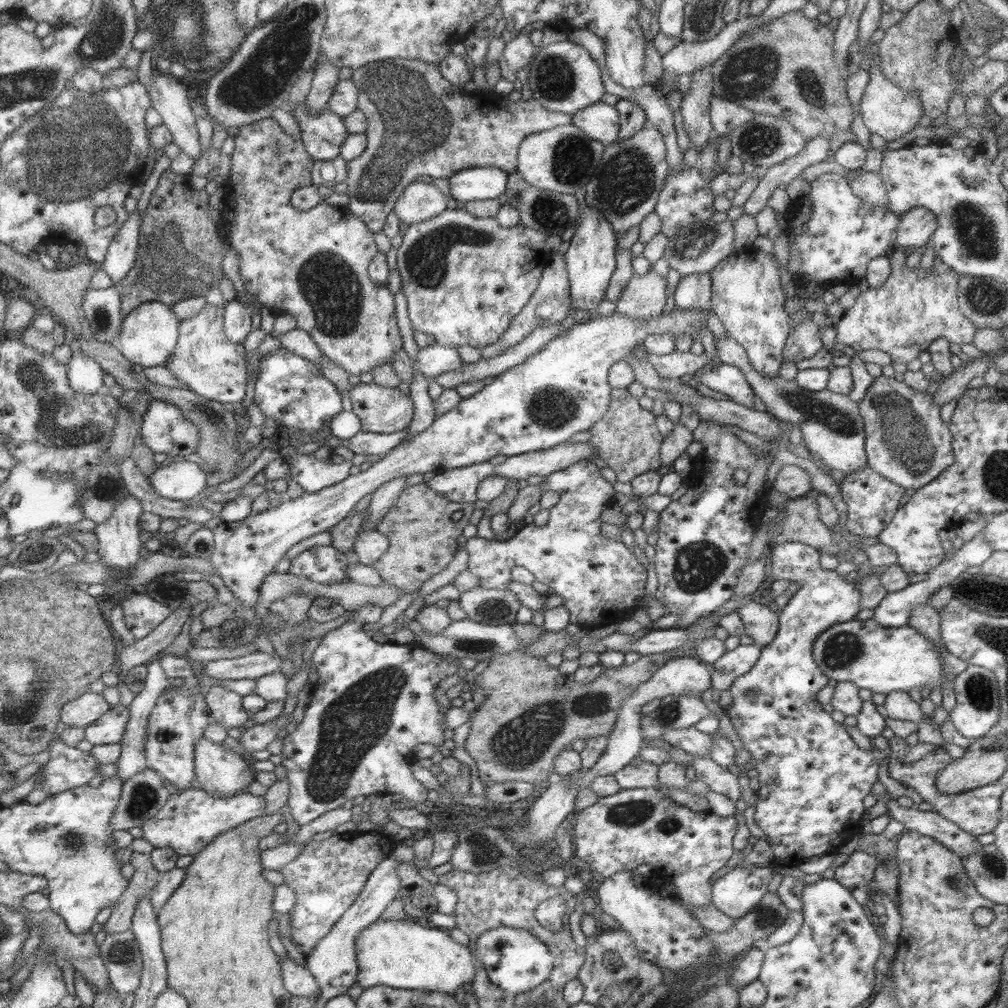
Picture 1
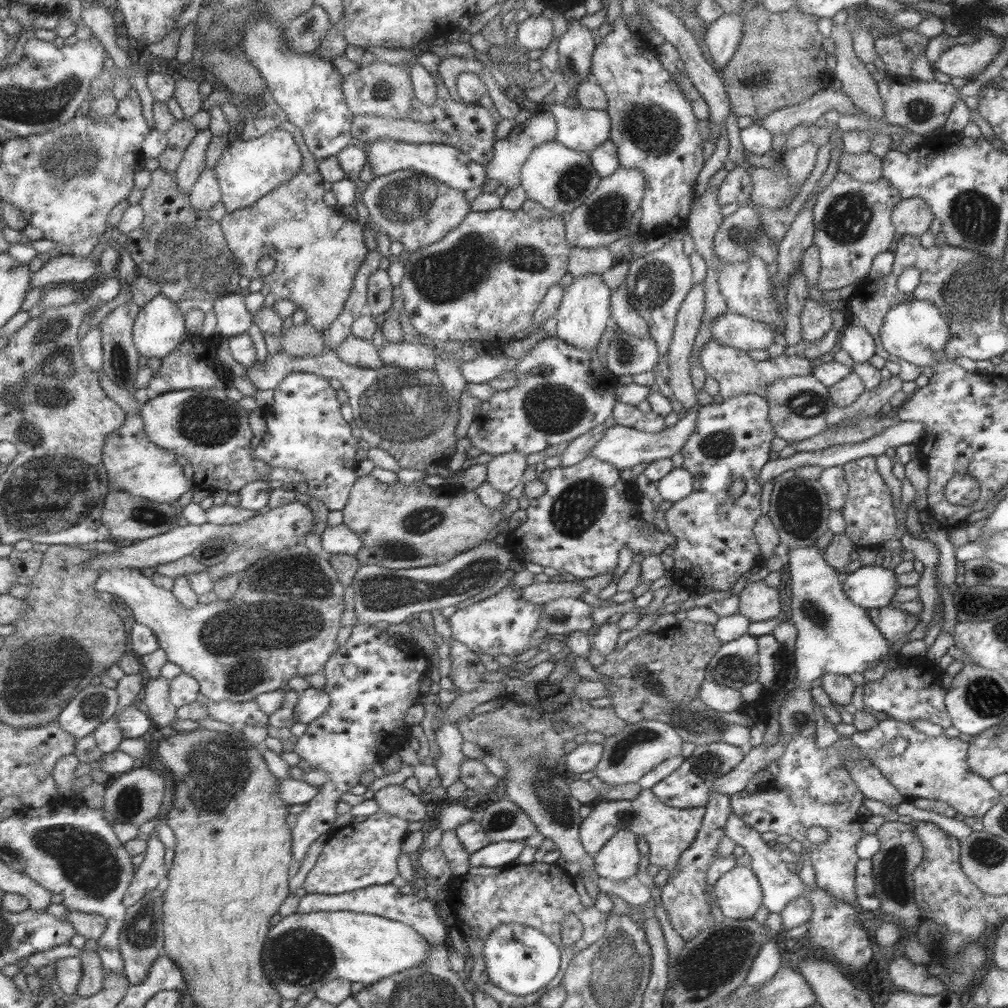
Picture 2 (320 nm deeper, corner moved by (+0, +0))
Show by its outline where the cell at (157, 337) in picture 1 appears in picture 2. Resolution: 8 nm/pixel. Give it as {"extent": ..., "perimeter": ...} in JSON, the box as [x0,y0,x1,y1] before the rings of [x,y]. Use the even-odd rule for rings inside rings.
{"extent":[131,295,185,359],"perimeter":[[[162,295],[139,308],[131,332],[139,356],[159,359],[171,354],[185,334],[182,313],[174,301]]]}

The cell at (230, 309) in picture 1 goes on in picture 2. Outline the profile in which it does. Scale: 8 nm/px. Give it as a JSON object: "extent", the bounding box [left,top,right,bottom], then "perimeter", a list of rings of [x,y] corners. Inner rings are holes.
{"extent":[212,294,252,338],"perimeter":[[[227,294],[214,298],[212,312],[216,317],[216,328],[223,338],[248,332],[252,317],[244,304],[244,294]]]}

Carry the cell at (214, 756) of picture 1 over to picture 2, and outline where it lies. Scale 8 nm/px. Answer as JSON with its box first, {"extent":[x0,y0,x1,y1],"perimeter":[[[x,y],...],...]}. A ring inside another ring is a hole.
{"extent":[138,675,177,727],"perimeter":[[[161,675],[150,678],[145,683],[138,704],[159,727],[168,727],[168,724],[176,718],[177,708],[168,699],[168,681]]]}

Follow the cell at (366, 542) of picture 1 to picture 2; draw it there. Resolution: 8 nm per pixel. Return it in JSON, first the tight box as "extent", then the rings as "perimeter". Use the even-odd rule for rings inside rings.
{"extent":[320,523,361,556],"perimeter":[[[343,523],[326,526],[320,535],[321,548],[329,556],[333,554],[347,554],[355,556],[361,548],[361,541],[356,534]]]}

